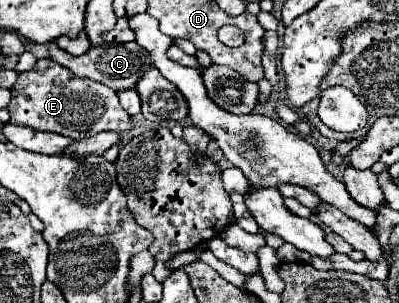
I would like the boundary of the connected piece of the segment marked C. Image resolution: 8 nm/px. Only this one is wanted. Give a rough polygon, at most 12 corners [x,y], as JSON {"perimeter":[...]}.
{"perimeter":[[137,42],[91,46],[49,56],[81,78],[113,90],[135,88],[151,66]]}

